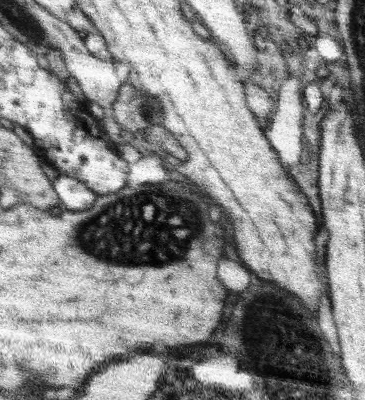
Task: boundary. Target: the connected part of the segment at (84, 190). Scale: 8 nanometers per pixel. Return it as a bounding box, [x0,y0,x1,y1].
[54,174,98,211]

